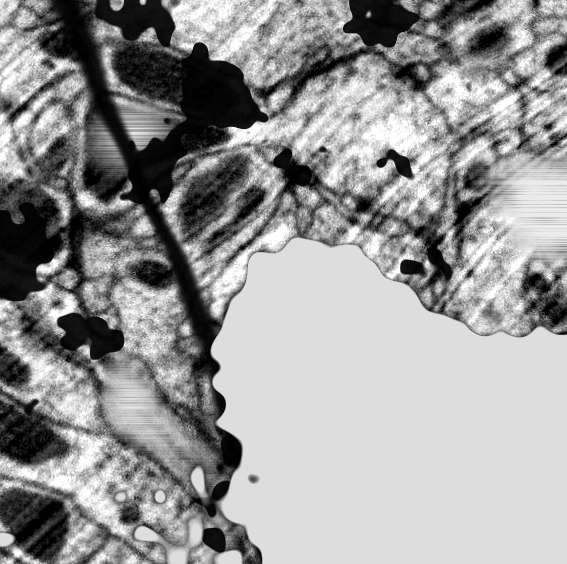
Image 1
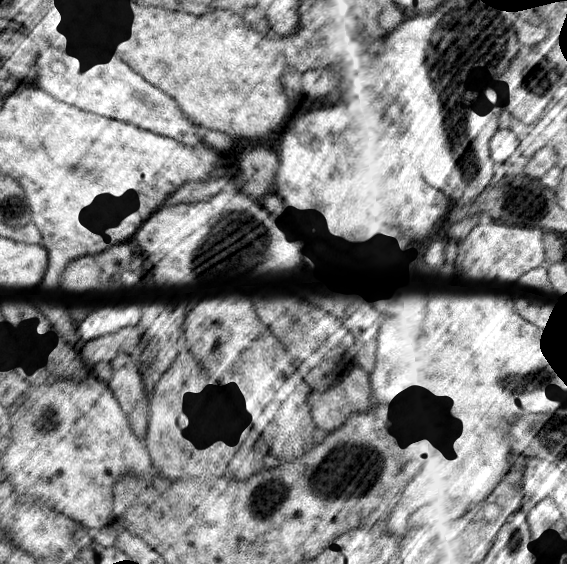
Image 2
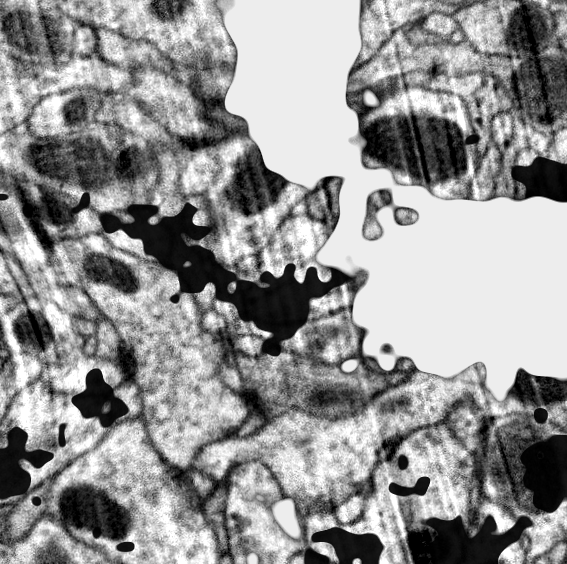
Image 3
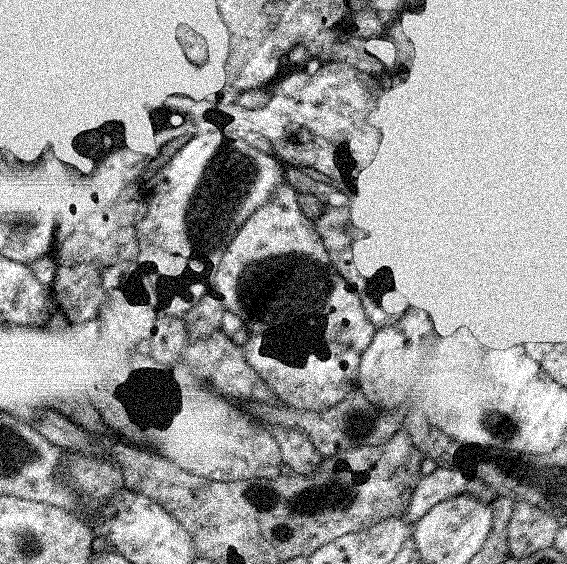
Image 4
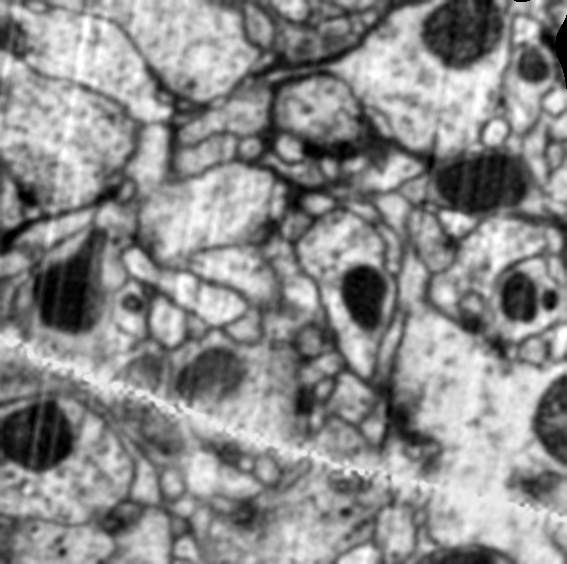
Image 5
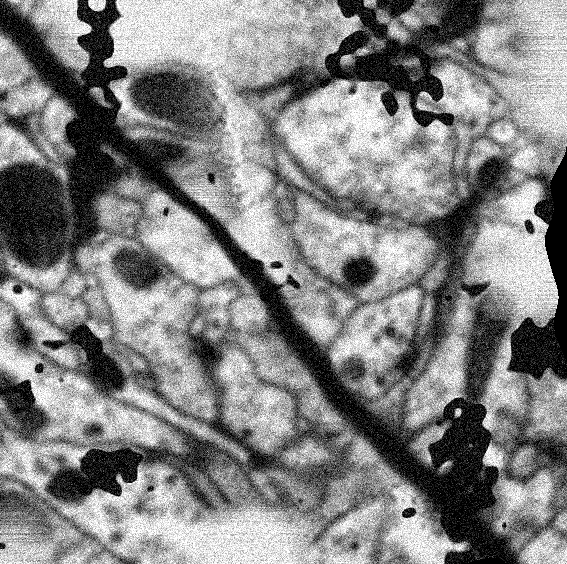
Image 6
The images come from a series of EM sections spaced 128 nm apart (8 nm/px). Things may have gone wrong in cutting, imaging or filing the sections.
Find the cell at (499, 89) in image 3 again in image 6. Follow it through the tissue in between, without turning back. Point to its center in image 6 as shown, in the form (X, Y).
(473, 105)

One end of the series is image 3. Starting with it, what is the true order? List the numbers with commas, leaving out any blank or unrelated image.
3, 6, 1, 4, 2, 5

